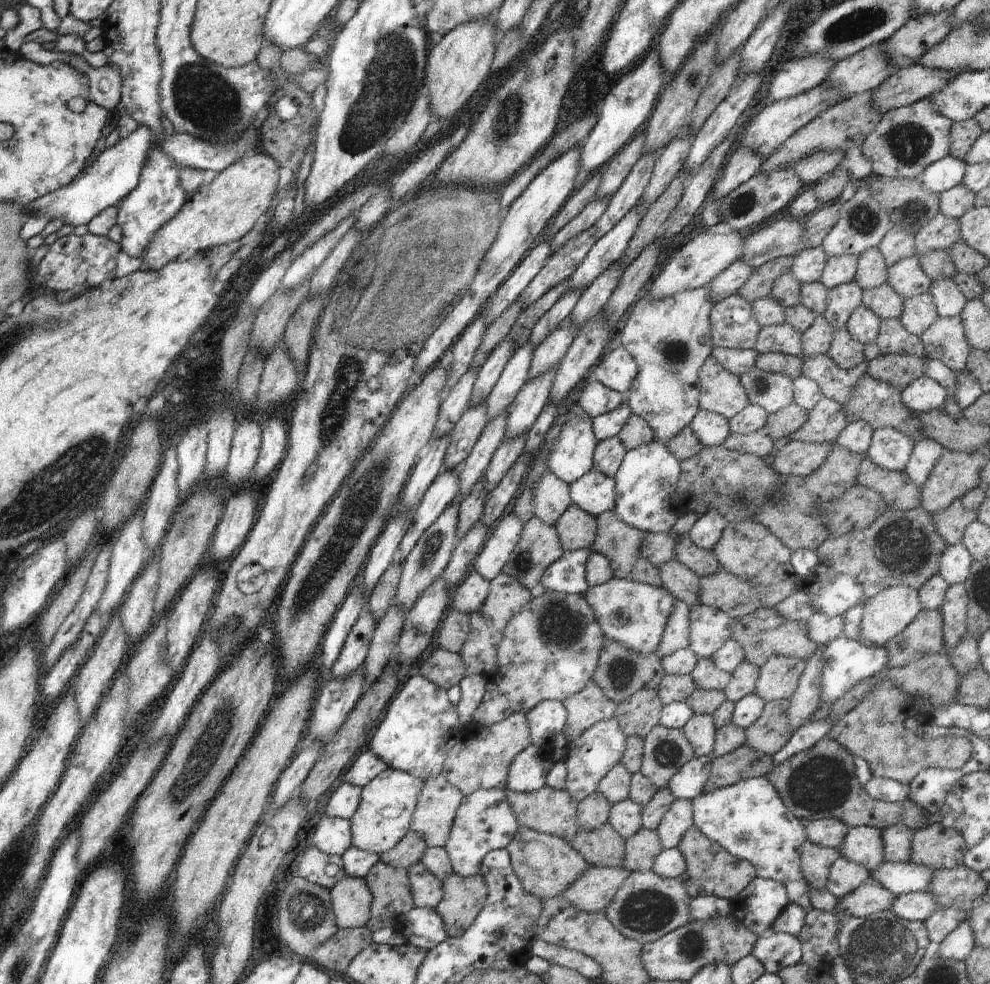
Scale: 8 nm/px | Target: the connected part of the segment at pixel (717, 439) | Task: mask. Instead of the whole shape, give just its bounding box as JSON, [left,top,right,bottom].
[689,411,730,447]

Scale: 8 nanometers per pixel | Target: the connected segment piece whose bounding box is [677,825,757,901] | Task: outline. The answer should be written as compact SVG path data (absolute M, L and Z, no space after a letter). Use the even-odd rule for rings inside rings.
M694 825L682 836L677 848L685 857L687 872L683 879L690 897L709 894L730 901L736 898L754 878L757 878L757 871L752 864L729 854L722 846L701 834Z

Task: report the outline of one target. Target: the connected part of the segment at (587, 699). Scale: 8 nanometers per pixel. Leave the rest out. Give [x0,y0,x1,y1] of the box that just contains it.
[561,681,617,742]

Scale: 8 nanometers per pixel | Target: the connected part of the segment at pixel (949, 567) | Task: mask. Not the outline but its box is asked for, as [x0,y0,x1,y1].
[939,543,973,586]

